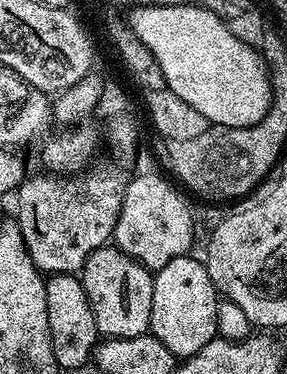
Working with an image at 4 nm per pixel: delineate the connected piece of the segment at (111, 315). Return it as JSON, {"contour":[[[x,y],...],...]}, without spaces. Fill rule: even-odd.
{"contour":[[[115,247],[94,251],[82,270],[84,290],[94,311],[96,332],[101,338],[137,337],[149,332],[152,320],[153,274],[142,263]]]}

